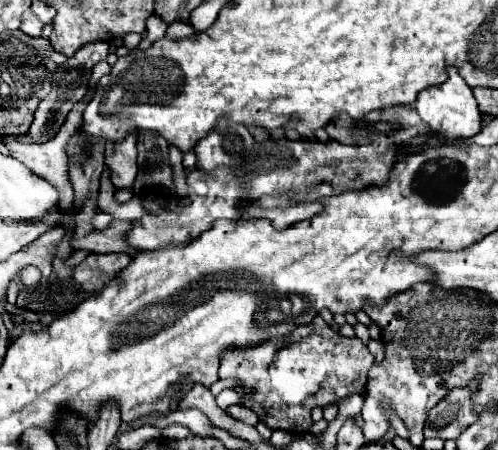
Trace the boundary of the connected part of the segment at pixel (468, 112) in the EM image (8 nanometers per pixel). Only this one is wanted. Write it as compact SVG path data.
M447 68L447 82L437 88L427 88L417 96L415 110L423 122L431 126L431 132L441 136L443 140L457 140L457 138L471 138L481 130L481 112L473 98L471 88L459 76L455 68Z

